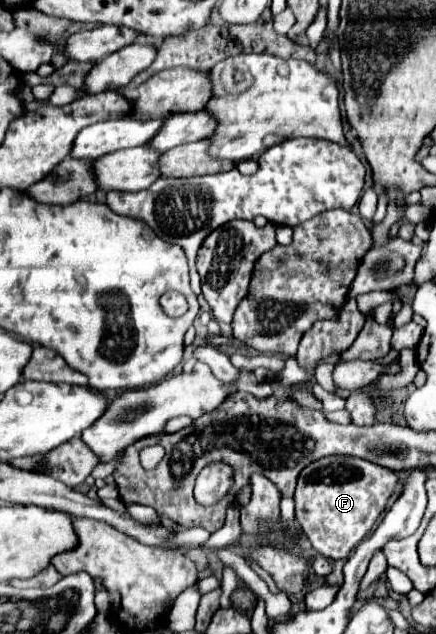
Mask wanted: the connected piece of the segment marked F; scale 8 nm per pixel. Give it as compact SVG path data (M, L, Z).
M339 455L323 457L307 465L299 475L295 489L295 519L315 551L327 559L345 561L373 529L397 485L399 477L395 471L371 461Z

